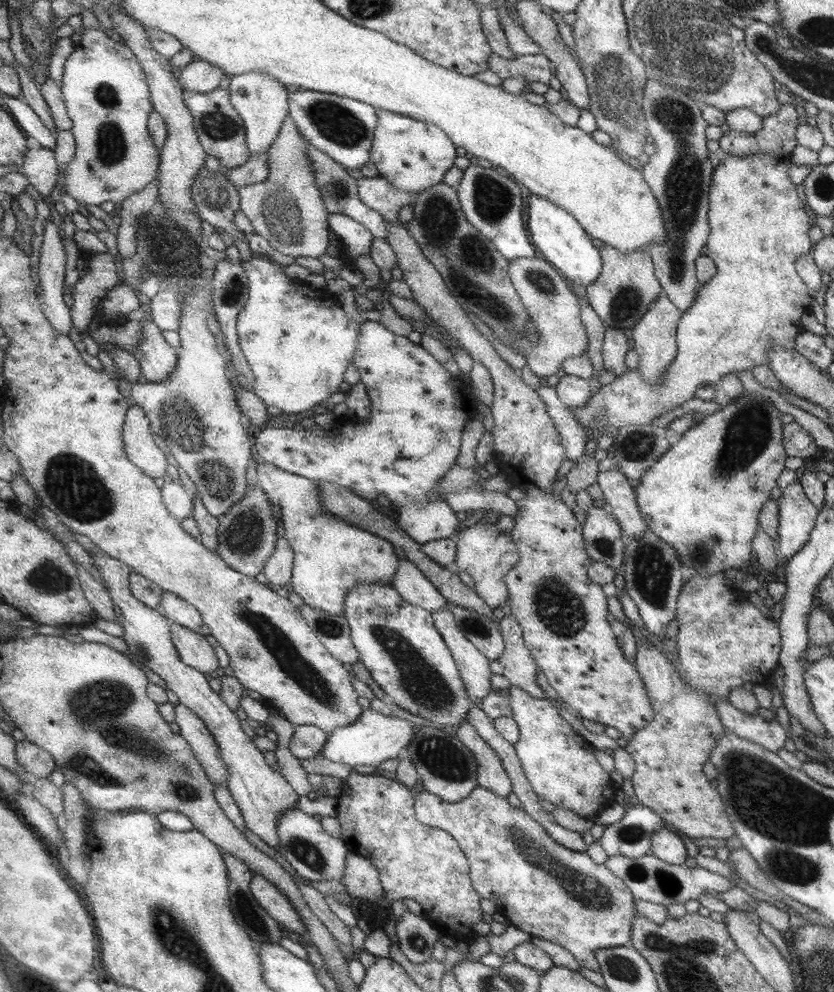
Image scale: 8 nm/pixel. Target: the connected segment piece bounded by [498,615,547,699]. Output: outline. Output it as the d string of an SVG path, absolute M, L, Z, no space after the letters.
M511 615L499 621L503 638L507 641L507 652L498 659L504 666L504 675L512 686L517 686L530 693L536 699L547 699L546 691L538 685L537 662L530 654L523 639L523 630Z

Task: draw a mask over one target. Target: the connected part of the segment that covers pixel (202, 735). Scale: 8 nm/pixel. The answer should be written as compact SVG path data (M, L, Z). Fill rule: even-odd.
M178 702L172 705L174 705L174 715L176 715L175 723L178 724L180 733L195 751L196 758L203 764L211 781L215 786L226 785L228 767L220 757L219 746L214 735L192 710Z

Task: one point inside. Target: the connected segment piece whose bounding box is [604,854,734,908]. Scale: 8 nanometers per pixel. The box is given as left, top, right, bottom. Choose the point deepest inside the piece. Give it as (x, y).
(650, 879)

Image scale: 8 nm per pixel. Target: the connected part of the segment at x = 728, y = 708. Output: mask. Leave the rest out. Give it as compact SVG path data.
M719 701L714 704L726 730L734 730L740 738L759 743L768 750L778 752L784 748L788 733L783 729L777 716L767 721L758 713L740 713L729 701Z

